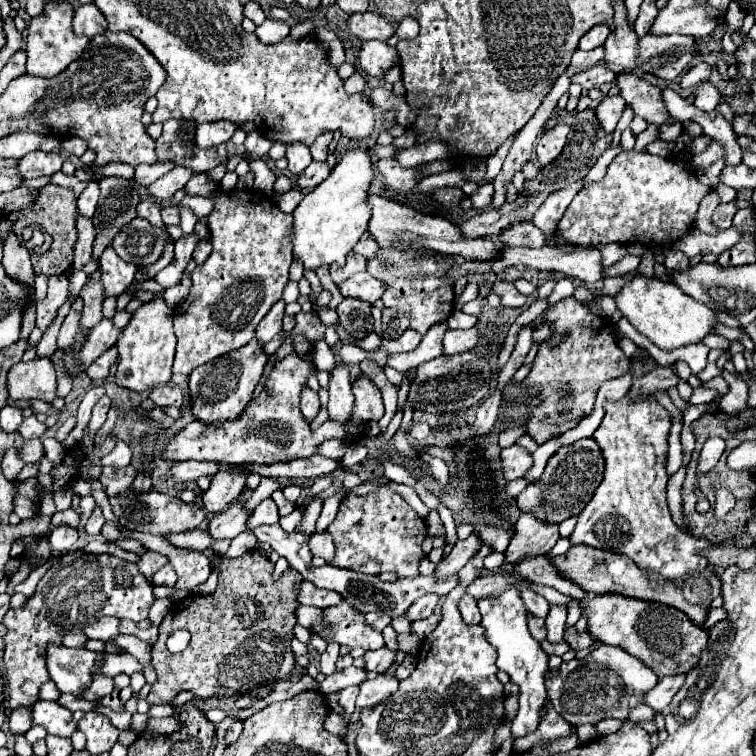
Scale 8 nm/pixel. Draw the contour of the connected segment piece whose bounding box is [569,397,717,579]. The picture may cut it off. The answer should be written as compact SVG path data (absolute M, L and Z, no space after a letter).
M625 397L605 403L605 417L593 433L593 439L603 451L605 473L591 503L577 517L575 531L569 537L571 545L625 553L641 569L661 573L667 579L677 579L691 569L707 567L701 549L717 544L693 539L681 531L673 523L667 507L665 461L669 429L671 417L655 397L639 399L637 403L629 403Z

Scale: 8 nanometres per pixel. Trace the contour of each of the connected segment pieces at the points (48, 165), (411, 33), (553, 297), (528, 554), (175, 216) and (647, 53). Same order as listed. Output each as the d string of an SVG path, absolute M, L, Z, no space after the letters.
M33 151L19 161L17 169L21 171L21 175L25 175L25 179L33 179L33 177L53 175L53 173L61 171L61 163L63 163L63 159L53 151L49 151L49 153Z
M405 17L397 28L397 33L393 35L391 41L387 41L389 45L397 45L401 39L414 39L419 34L419 24L412 17Z
M563 277L558 280L555 288L548 297L548 308L564 299L565 297L572 296L574 287L572 286L572 279Z
M521 515L515 523L515 537L505 549L505 561L515 565L525 559L547 555L557 539L559 527L545 527L545 523L537 523L537 519L529 519L529 515Z
M167 205L161 209L161 217L165 225L179 225L179 209L175 205Z
M645 35L645 39L641 39L641 47L647 49L639 49L639 65L637 71L639 73L651 73L655 77L661 77L665 81L675 81L685 67L691 63L693 53L691 49L699 45L697 39L689 39L685 35Z

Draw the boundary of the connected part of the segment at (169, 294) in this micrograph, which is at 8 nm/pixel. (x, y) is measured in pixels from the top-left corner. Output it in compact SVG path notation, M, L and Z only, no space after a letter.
M183 271L181 281L179 281L175 287L163 291L163 299L165 299L165 303L167 303L171 309L175 309L175 307L177 307L177 305L187 297L189 287L191 287L191 277L189 277L187 271Z

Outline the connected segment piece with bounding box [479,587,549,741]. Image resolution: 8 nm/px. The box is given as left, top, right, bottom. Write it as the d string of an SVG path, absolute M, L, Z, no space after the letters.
M511 587L501 597L479 601L479 609L483 615L483 627L487 629L487 641L495 645L499 657L497 667L505 673L509 673L511 681L519 685L519 713L513 719L511 725L511 739L525 737L533 731L537 731L541 723L541 709L545 707L547 693L545 693L545 671L547 667L547 653L541 649L541 645L531 637L527 629L527 611L521 603L521 597L517 595L517 589Z

